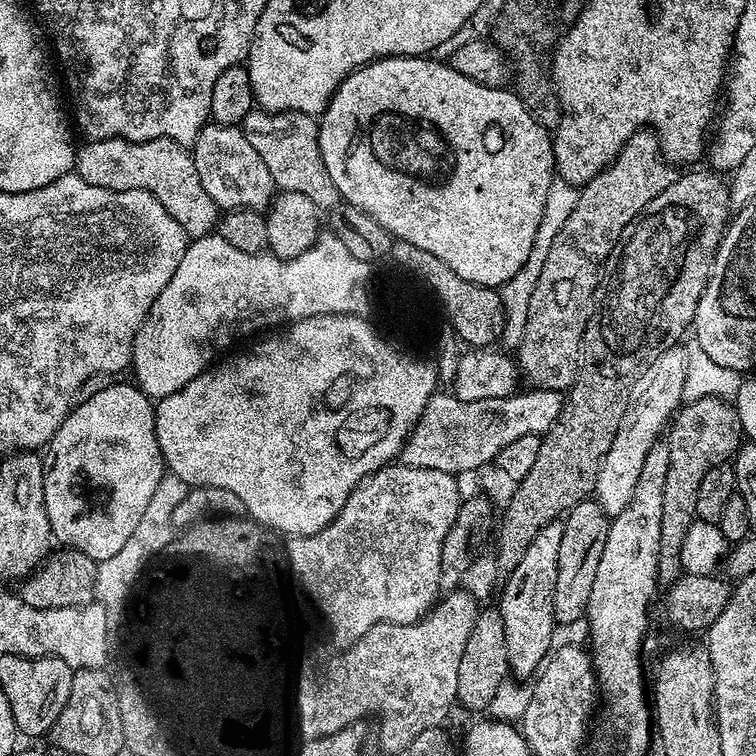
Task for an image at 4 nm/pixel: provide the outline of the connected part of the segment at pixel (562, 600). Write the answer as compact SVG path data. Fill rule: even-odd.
M595 499L583 500L563 517L564 533L558 545L558 576L554 582L554 615L557 625L583 621L588 611L590 590L594 590L594 573L598 571L598 558L606 546L610 517L601 510Z

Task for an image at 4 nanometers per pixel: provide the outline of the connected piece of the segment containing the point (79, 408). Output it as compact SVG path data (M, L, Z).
M132 382L108 384L82 400L69 412L62 426L58 426L42 456L46 514L50 514L52 535L64 543L61 545L101 562L119 552L129 541L150 498L154 498L154 490L158 490L158 482L166 474L166 465L158 446L156 409L139 386Z

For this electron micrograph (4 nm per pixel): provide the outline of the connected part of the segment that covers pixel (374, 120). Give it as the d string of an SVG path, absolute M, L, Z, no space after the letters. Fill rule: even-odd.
M386 56L383 60L374 60L350 73L320 113L318 123L318 146L322 162L326 166L326 174L330 174L330 182L334 182L334 186L340 191L340 200L343 203L352 204L358 210L370 214L370 218L374 218L374 222L392 233L396 240L414 242L414 246L434 254L434 258L446 262L446 266L450 266L450 270L454 270L458 278L466 278L466 282L471 284L485 284L487 288L499 289L507 280L514 278L518 270L522 270L526 258L530 258L534 234L538 234L538 222L542 222L546 190L550 190L552 185L556 163L549 129L542 127L532 117L515 91L507 87L491 88L474 82L458 74L458 70L454 70L448 62L424 56Z

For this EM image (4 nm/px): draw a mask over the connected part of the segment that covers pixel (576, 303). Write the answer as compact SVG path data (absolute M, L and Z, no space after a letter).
M641 130L624 143L620 153L598 175L590 178L590 182L579 189L578 202L574 202L574 210L570 218L566 218L566 226L558 230L558 238L554 238L550 246L538 282L534 282L530 308L524 316L524 332L518 338L520 349L514 352L523 379L525 376L532 388L567 390L572 387L580 369L580 347L584 344L585 326L592 317L603 263L620 240L622 230L644 209L646 202L658 198L658 194L662 194L662 190L666 190L666 186L670 186L677 175L677 169L660 153L660 143L655 132Z

